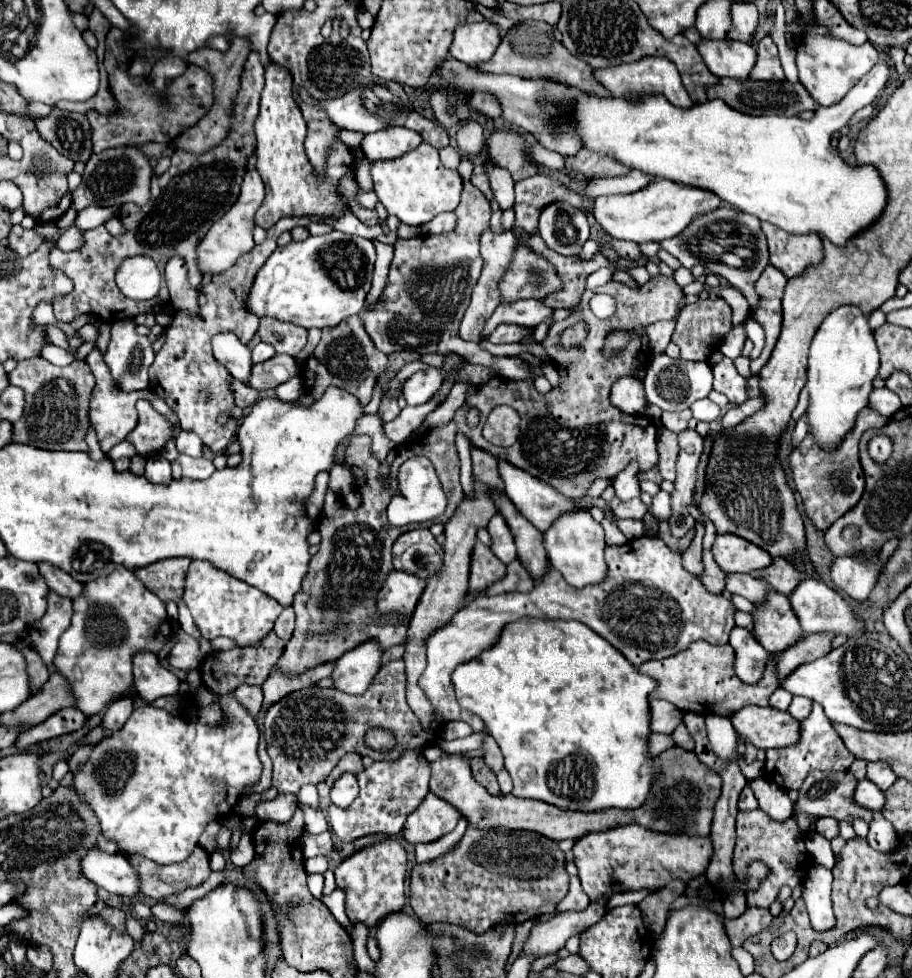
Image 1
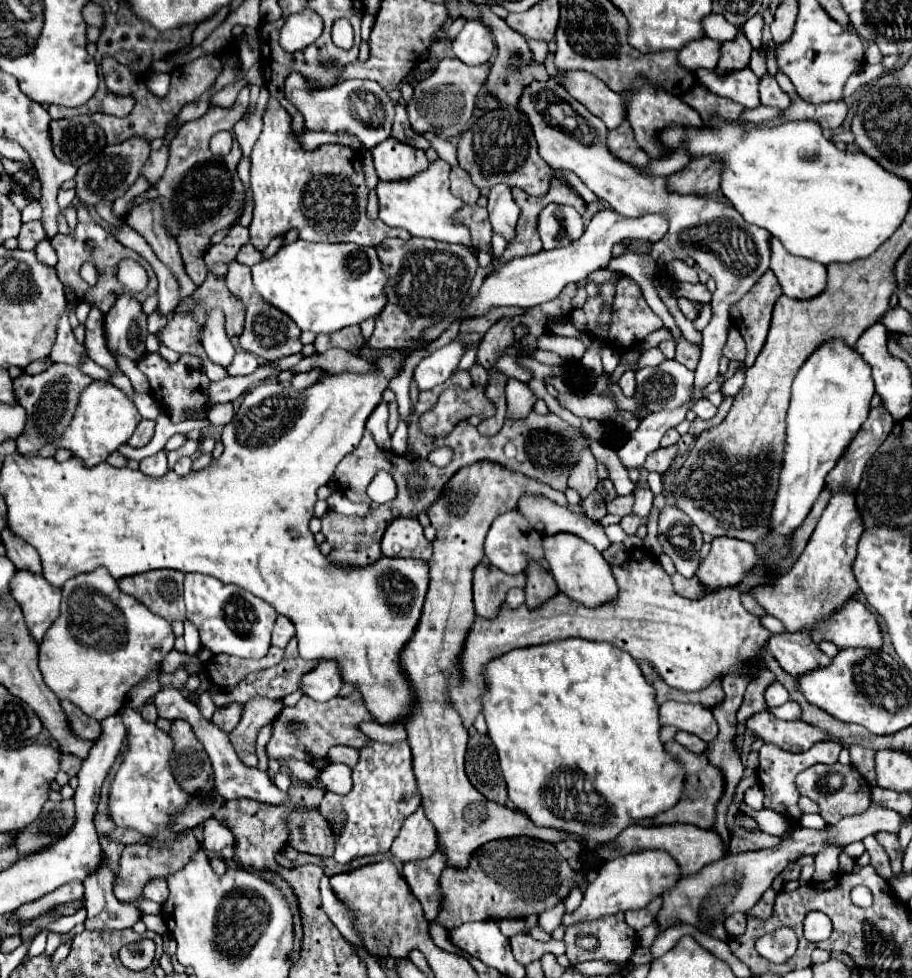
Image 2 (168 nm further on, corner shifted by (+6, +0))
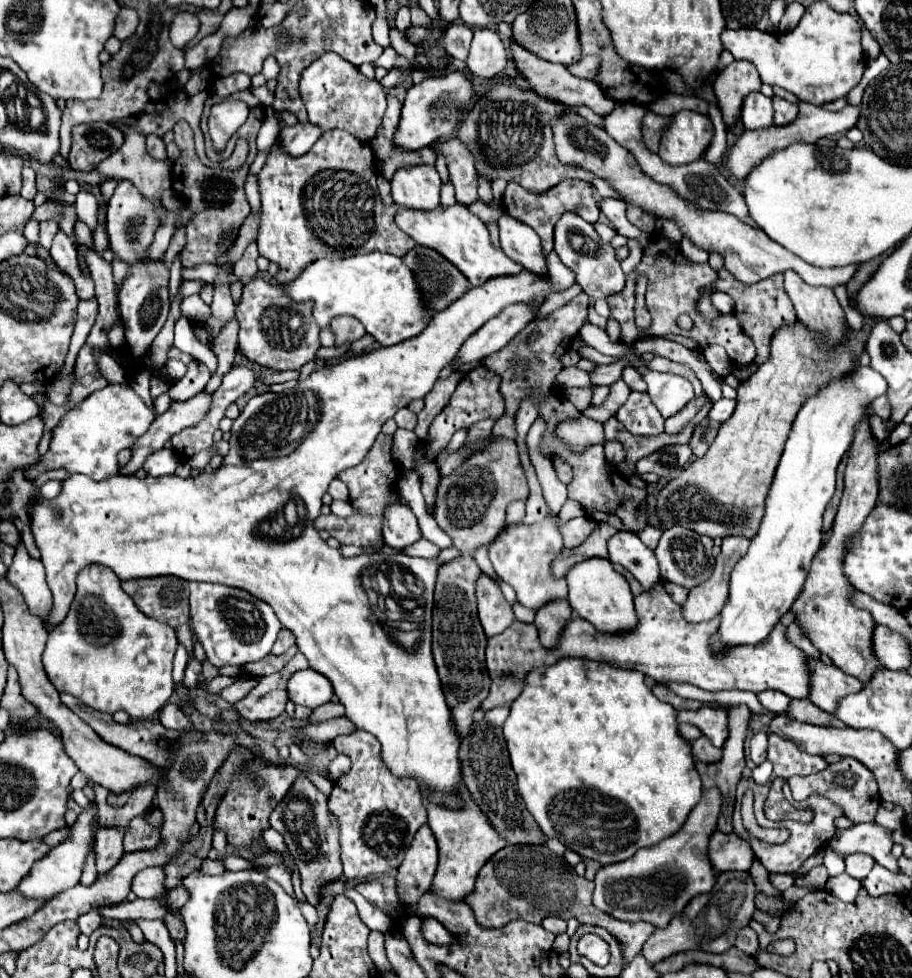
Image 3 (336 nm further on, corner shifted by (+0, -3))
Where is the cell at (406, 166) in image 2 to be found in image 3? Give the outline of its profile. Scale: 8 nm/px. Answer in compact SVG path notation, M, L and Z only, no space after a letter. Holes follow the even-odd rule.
M430 165L404 167L392 177L392 197L398 205L430 211L440 205L440 175Z

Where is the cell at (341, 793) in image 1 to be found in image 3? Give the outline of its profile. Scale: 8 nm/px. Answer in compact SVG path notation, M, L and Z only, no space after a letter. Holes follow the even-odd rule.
M338 755L336 759L332 759L330 761L330 769L328 769L328 773L334 777L334 781L338 781L344 773L348 773L350 771L350 759L346 757L346 755Z

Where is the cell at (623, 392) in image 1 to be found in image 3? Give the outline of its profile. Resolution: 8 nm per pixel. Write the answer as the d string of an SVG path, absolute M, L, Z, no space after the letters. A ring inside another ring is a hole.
M584 415L576 419L566 419L556 427L556 437L570 447L574 453L584 453L590 445L604 443L602 423L588 419Z

